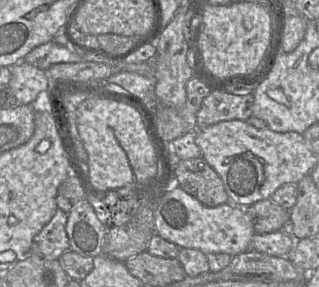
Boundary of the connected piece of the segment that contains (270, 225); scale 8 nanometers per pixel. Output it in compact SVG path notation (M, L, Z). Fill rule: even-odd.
M271 199L261 200L245 208L251 220L252 227L257 234L267 234L279 231L290 221L290 210L286 210Z

